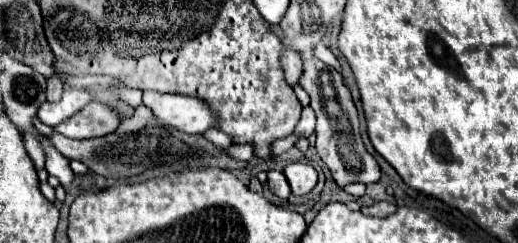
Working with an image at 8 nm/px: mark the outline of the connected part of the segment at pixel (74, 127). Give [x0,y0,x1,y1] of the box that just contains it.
[55,103,121,139]

